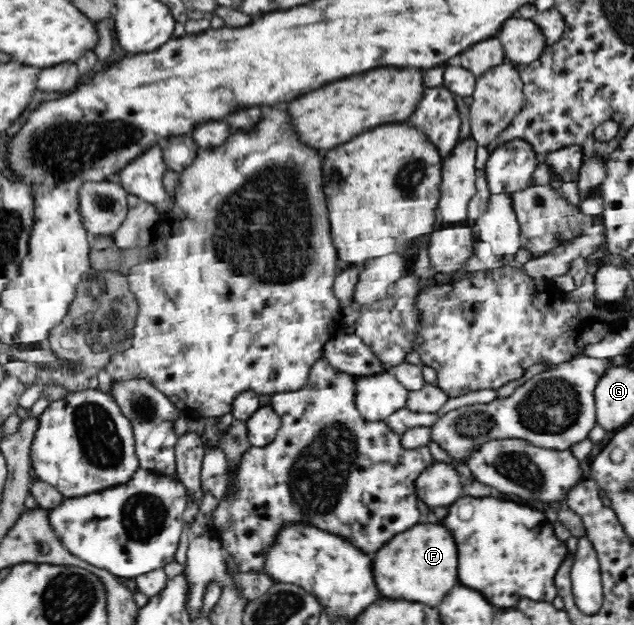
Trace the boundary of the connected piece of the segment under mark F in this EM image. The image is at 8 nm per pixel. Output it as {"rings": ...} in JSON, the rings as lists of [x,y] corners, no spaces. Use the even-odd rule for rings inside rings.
{"rings":[[[440,522],[416,524],[409,530],[395,535],[375,552],[373,572],[376,584],[386,598],[438,606],[442,598],[458,584],[456,540],[450,530]]]}

